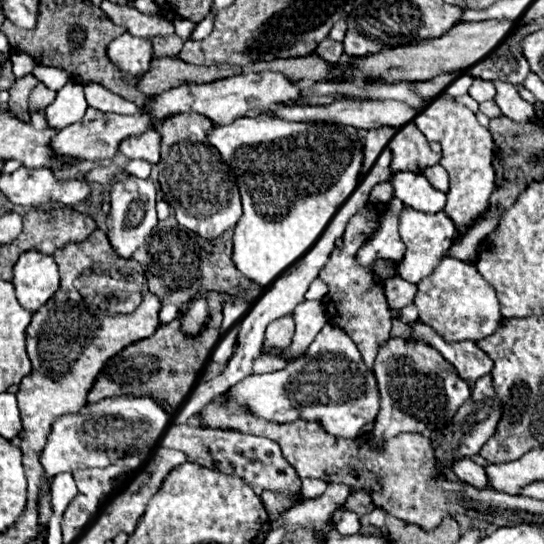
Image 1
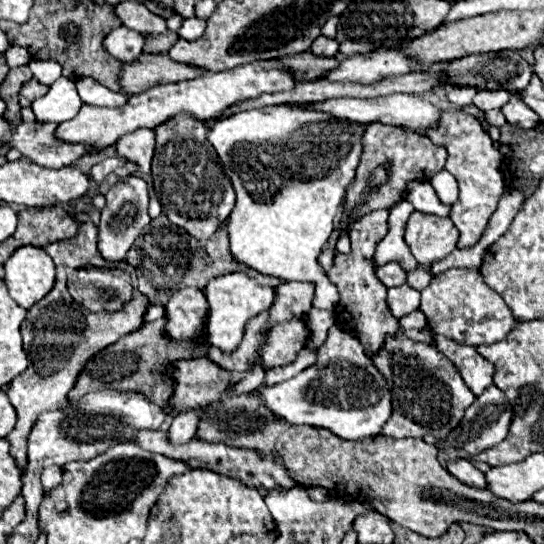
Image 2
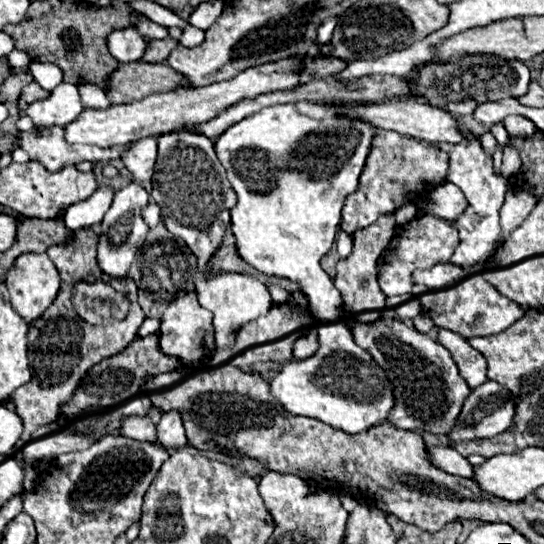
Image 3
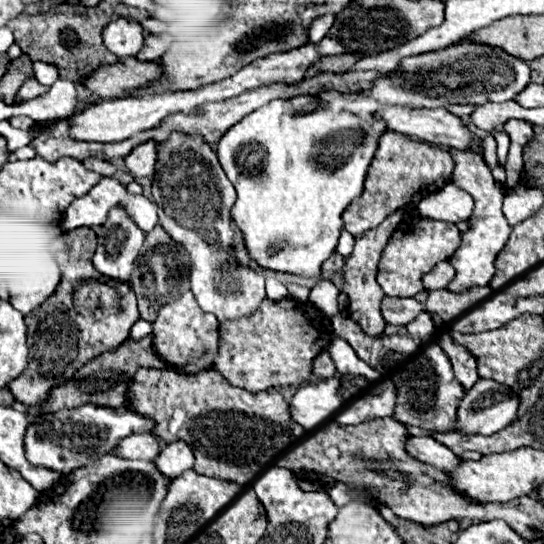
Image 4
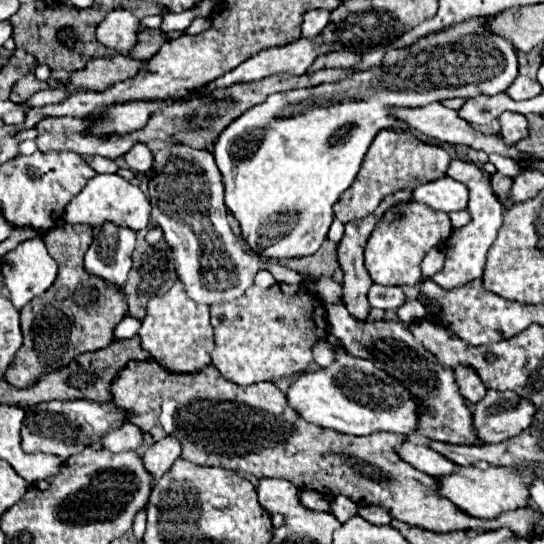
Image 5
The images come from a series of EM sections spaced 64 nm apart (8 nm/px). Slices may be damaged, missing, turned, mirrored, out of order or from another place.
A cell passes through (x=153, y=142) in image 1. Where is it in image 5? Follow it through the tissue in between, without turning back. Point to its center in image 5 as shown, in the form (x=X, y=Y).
(x=141, y=159)

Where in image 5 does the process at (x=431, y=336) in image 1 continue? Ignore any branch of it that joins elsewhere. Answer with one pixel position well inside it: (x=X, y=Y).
(x=474, y=391)

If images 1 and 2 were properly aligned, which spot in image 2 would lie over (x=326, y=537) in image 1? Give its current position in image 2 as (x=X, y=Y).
(x=332, y=542)

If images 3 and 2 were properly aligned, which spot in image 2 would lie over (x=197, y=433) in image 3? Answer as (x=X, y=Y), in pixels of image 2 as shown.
(x=202, y=445)

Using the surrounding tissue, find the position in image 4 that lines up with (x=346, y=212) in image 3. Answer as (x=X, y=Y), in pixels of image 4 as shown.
(x=351, y=216)

